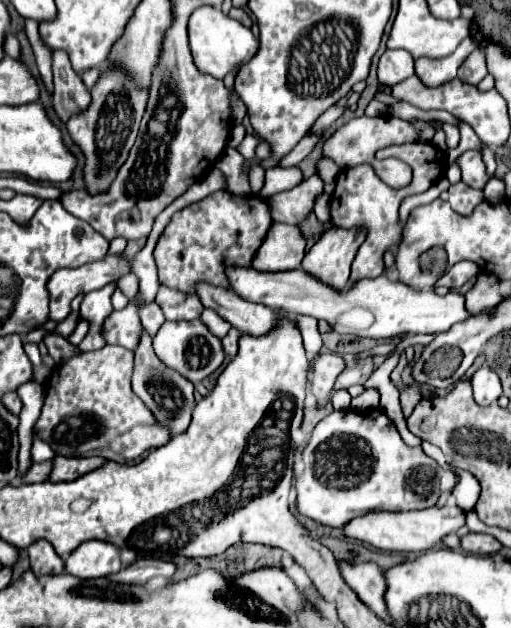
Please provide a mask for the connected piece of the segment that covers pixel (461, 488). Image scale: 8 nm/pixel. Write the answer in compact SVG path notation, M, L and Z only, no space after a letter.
M455 470L455 474L459 476L459 482L457 482L455 490L453 490L455 504L461 510L473 510L475 508L475 500L479 498L479 482L475 478L471 478L469 472Z

